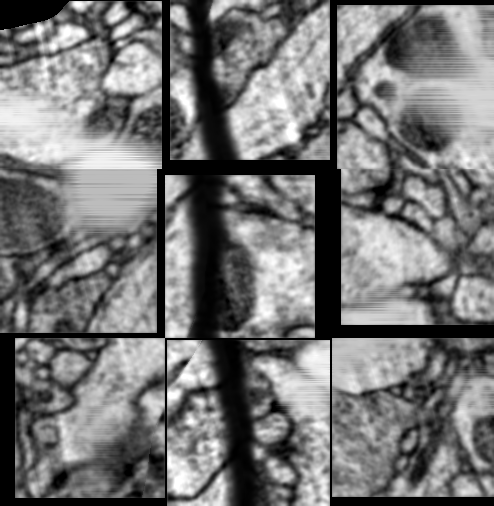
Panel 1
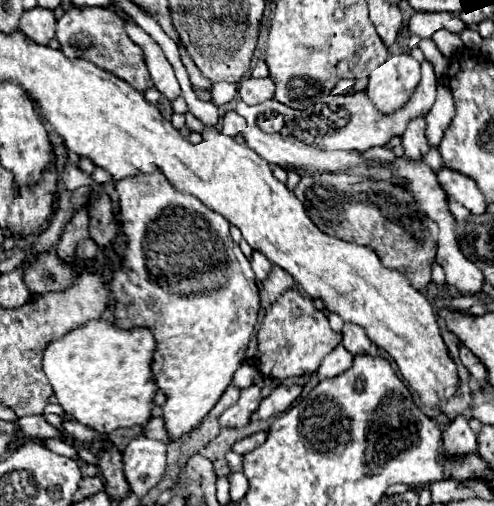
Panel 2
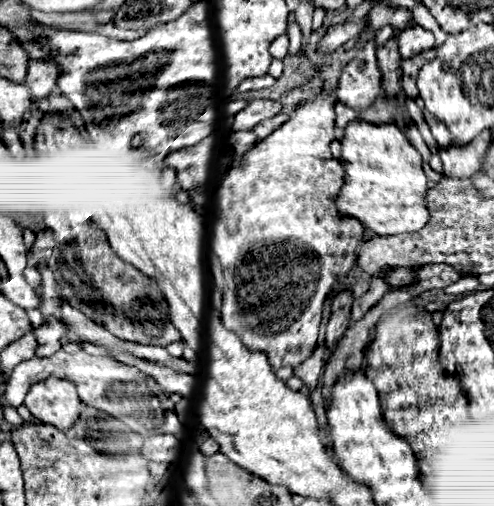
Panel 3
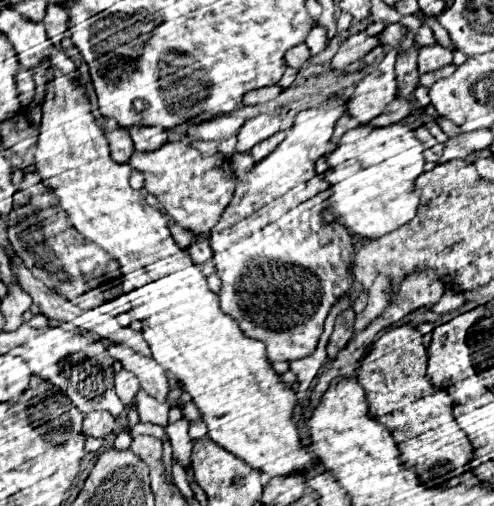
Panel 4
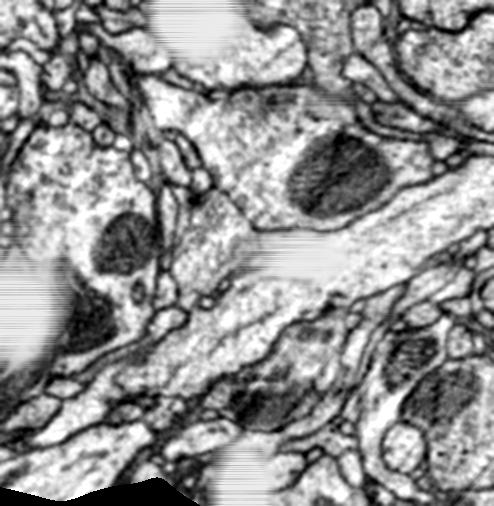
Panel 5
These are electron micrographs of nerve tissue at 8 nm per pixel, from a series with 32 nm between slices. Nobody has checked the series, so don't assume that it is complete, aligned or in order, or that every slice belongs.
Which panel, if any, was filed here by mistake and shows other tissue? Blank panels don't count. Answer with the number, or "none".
none

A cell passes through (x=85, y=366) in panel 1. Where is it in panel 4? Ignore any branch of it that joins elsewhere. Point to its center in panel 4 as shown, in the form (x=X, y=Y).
(x=283, y=490)

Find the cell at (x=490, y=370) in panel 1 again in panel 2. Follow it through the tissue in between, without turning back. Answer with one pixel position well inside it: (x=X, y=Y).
(x=90, y=485)

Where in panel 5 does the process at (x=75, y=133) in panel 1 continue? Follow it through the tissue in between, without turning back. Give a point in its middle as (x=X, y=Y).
(x=485, y=427)

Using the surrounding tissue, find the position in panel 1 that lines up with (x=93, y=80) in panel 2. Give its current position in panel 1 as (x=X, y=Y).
(x=105, y=325)

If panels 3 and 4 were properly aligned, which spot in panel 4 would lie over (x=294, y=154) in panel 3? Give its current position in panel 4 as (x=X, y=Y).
(x=281, y=179)

